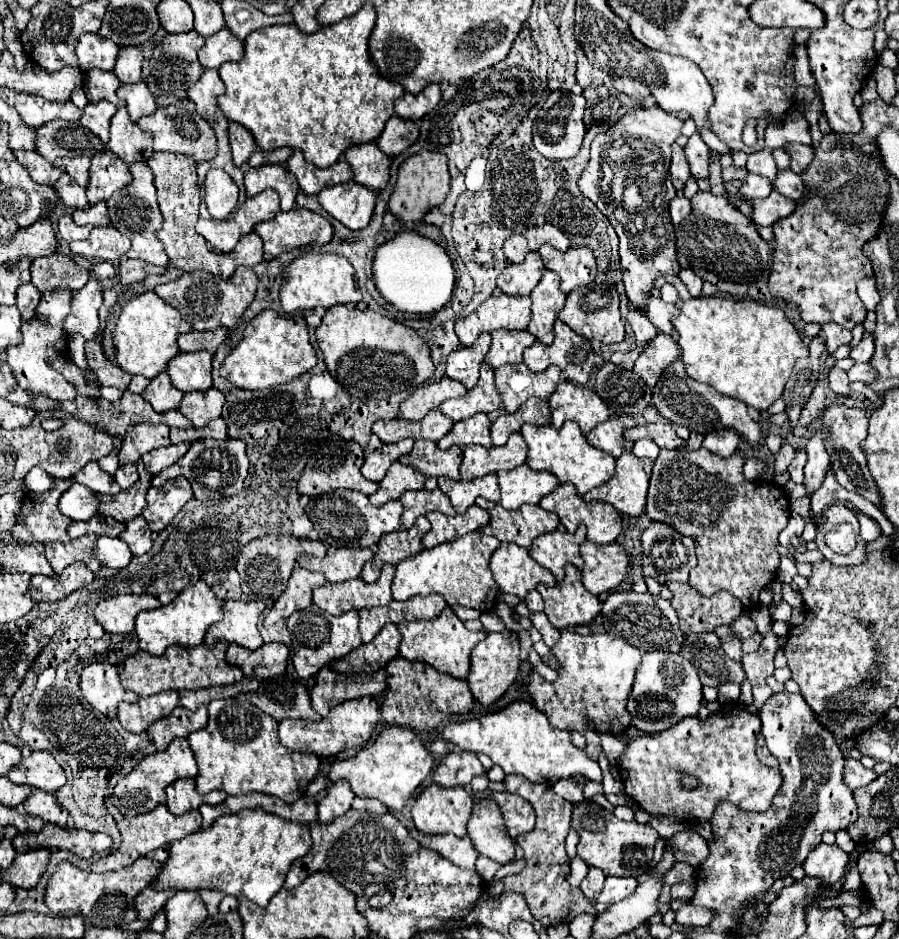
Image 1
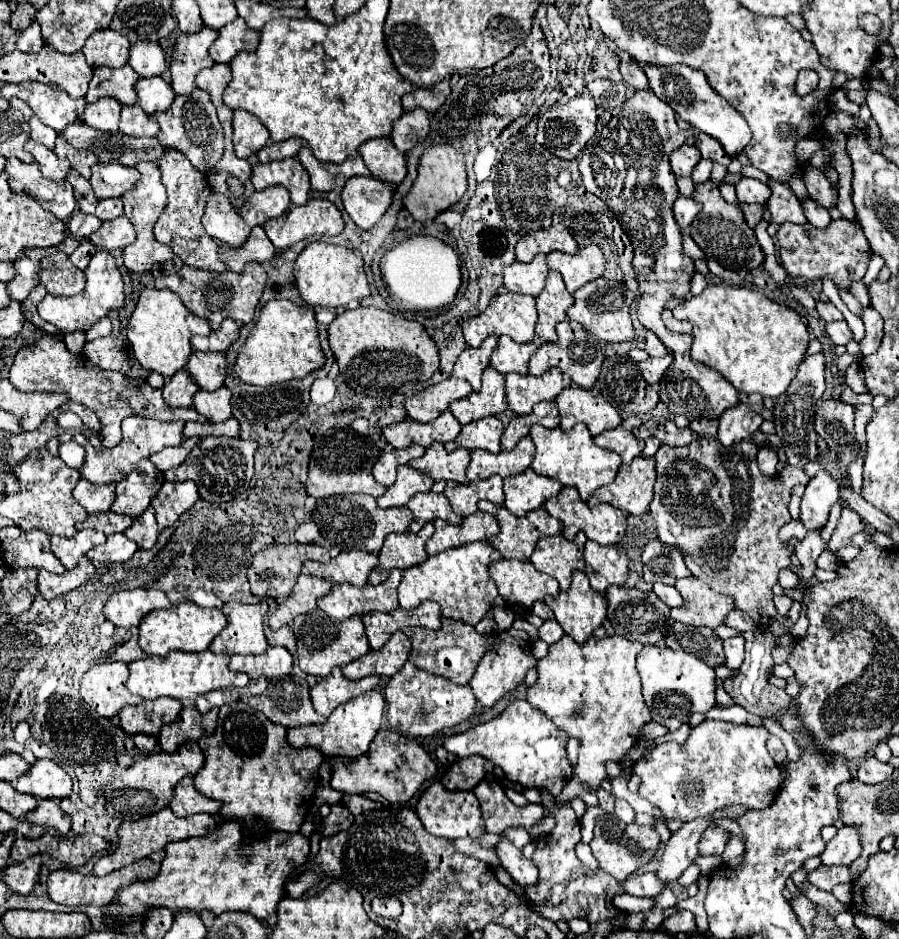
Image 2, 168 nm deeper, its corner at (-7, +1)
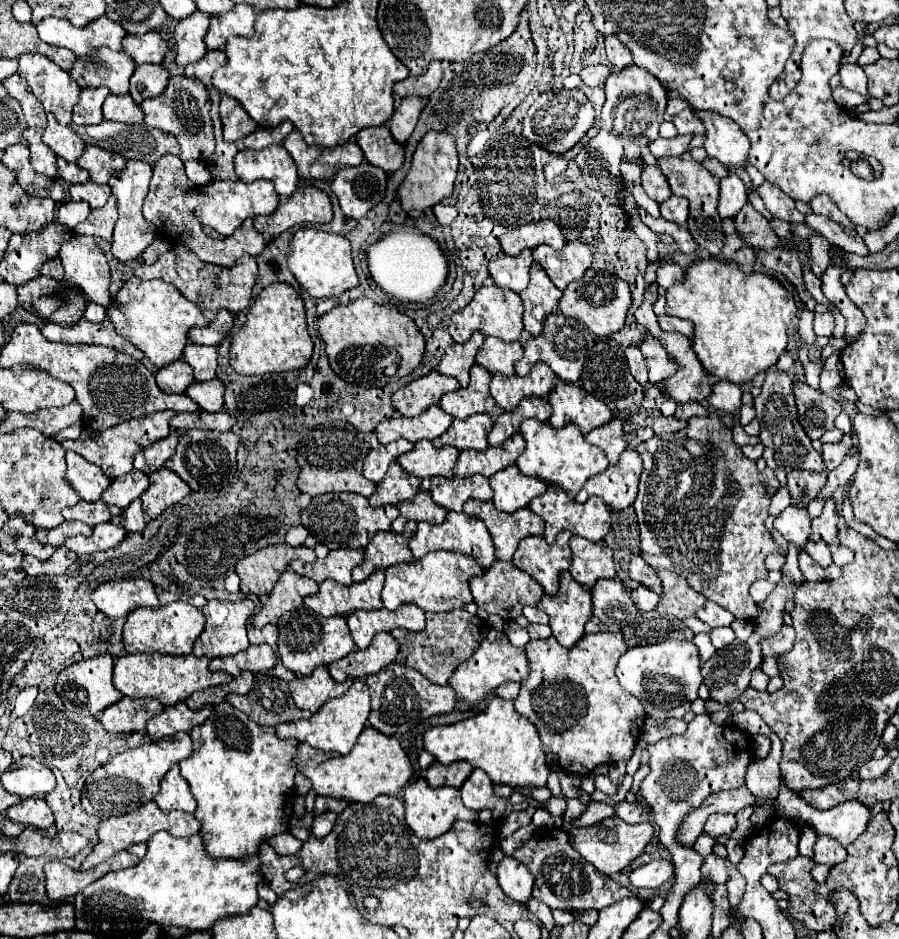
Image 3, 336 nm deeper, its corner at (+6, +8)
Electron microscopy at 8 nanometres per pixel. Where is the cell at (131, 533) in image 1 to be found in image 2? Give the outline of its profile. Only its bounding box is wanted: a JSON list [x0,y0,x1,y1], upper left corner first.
[125,507,159,549]

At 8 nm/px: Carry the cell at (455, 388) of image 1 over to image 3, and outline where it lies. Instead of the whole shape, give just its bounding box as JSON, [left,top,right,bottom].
[392,370,460,416]

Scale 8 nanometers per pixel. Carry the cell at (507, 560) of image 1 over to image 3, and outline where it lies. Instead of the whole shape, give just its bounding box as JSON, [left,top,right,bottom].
[470,560,544,621]

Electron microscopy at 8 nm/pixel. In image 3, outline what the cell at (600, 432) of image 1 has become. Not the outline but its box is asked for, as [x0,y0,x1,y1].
[584,418,628,464]

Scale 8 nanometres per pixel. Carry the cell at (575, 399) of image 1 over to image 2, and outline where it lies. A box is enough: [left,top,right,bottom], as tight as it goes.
[557,387,621,437]

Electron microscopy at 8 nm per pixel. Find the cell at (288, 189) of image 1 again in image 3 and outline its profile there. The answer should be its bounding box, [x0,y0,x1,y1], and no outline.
[234,146,298,196]

